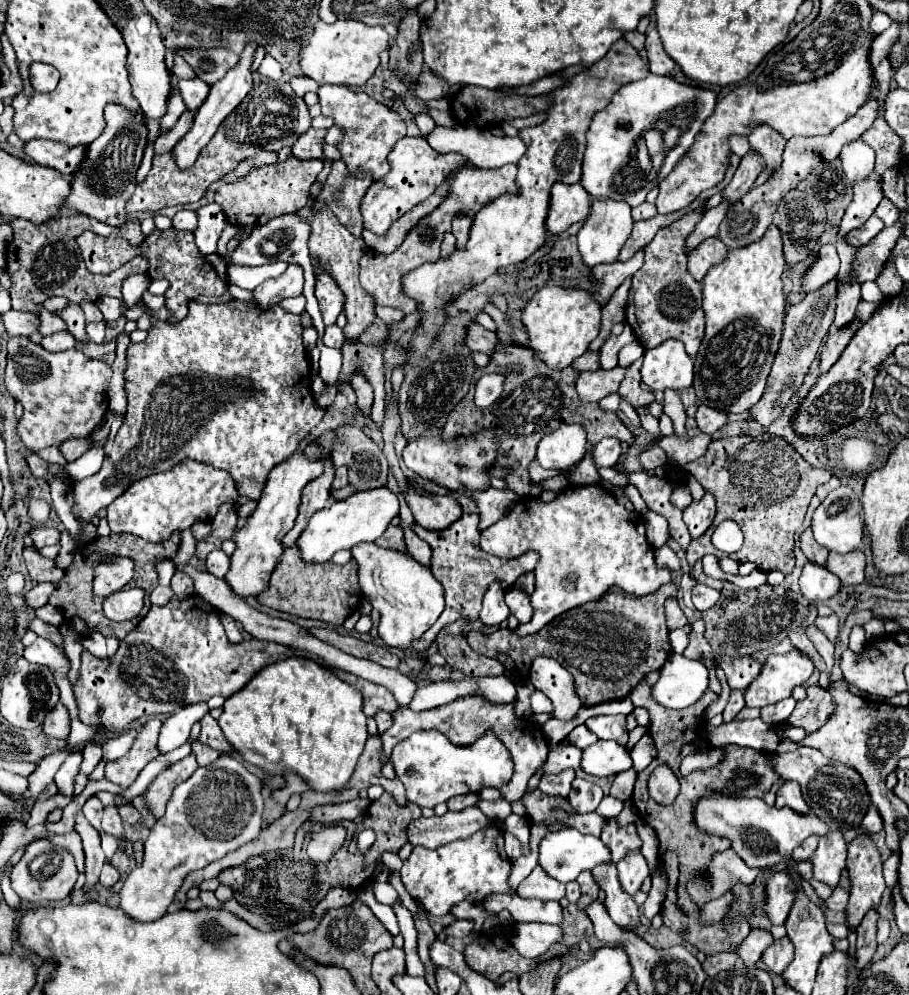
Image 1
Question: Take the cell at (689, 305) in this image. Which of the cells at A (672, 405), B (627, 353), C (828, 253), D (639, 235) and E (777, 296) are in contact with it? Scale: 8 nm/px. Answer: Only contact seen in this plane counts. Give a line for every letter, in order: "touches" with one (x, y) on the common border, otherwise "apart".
A: apart
B: touches (640, 343)
C: apart
D: touches (662, 228)
E: touches (704, 319)

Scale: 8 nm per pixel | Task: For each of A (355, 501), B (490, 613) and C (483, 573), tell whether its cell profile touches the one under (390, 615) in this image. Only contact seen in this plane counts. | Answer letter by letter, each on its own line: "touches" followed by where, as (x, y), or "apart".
A: touches (361, 542)
B: apart
C: touches (443, 606)

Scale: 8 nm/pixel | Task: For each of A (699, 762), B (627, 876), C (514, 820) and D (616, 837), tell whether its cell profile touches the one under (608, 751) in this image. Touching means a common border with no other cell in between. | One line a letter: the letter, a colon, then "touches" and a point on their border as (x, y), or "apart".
A: apart
B: apart
C: apart
D: apart

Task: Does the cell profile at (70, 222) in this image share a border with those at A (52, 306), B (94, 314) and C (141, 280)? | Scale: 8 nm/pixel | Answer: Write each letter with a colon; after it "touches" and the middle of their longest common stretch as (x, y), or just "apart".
A: touches (56, 296)
B: touches (87, 301)
C: touches (123, 282)

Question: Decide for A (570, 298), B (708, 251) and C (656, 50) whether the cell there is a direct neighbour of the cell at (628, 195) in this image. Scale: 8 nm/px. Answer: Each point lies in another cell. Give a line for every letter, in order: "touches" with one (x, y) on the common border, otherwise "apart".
A: apart
B: apart
C: touches (659, 75)

